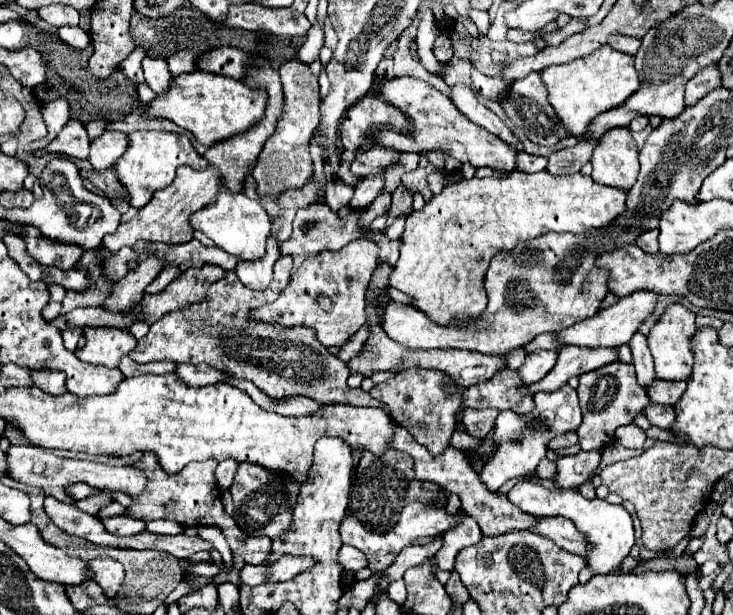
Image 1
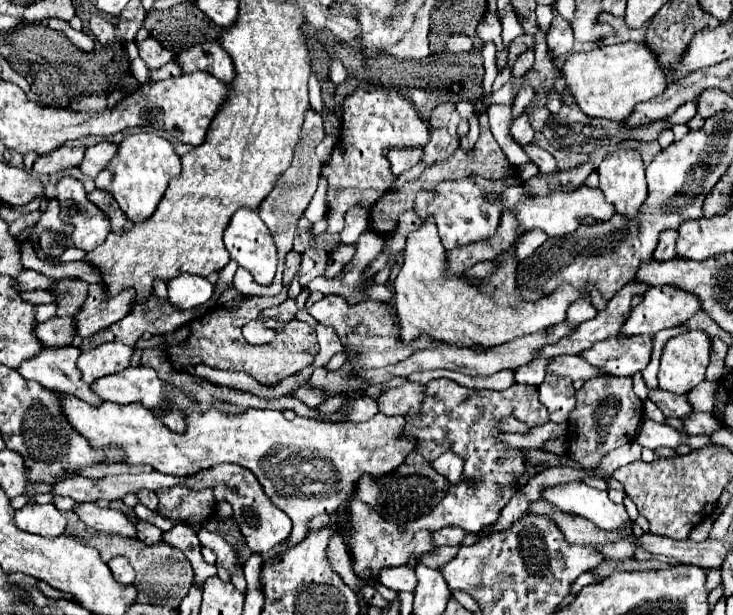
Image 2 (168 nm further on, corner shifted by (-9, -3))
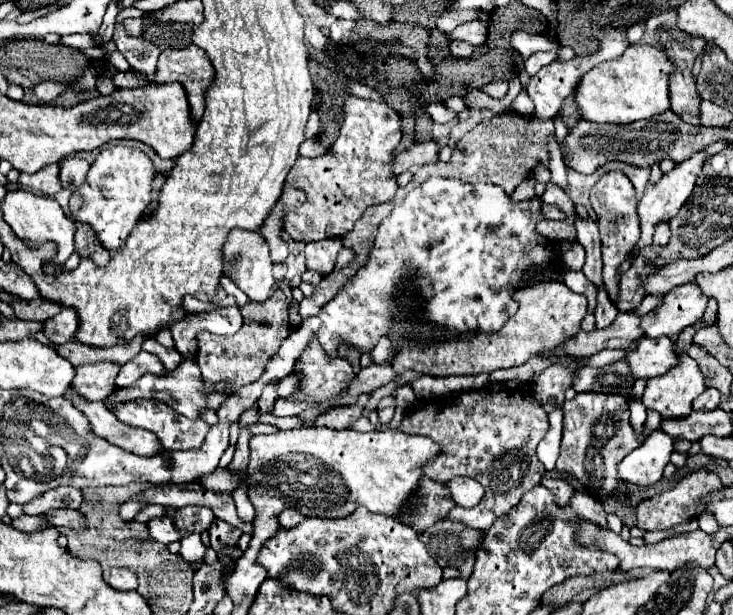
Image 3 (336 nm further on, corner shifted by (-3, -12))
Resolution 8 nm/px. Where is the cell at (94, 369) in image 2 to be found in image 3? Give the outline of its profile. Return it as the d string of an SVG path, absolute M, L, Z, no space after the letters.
M116 362L78 366L76 376L72 380L72 390L90 402L104 400L114 390L114 378L118 370L120 370L120 364Z

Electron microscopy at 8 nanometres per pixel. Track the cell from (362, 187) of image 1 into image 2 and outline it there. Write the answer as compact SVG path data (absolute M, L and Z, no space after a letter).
M354 207L352 211L346 213L346 225L344 225L344 231L340 233L340 241L342 243L356 243L358 237L368 231L368 225L370 225L370 207Z

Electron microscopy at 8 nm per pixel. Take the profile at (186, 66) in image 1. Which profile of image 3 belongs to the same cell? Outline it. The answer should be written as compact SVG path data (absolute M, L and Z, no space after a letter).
M118 72L118 74L114 76L114 84L116 84L118 88L138 88L138 86L148 84L148 82L142 80L142 78L138 78L134 72Z

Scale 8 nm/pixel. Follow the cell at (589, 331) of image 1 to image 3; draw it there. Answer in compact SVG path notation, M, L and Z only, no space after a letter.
M696 282L676 286L664 296L664 302L656 308L656 312L642 316L642 330L650 338L676 338L686 326L692 326L702 318L706 306L708 298Z

